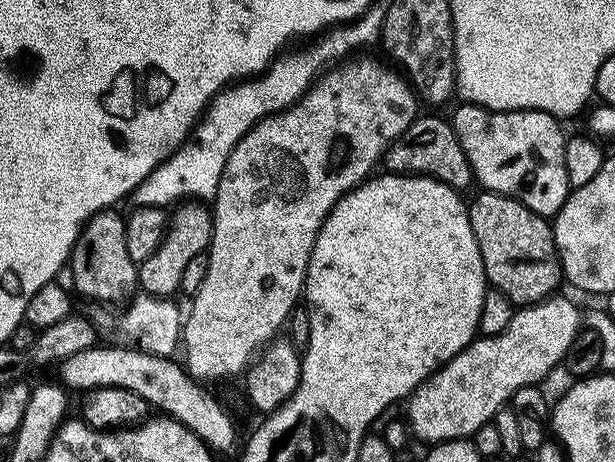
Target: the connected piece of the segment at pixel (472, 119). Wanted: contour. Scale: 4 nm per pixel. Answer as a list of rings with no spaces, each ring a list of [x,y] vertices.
[[[468,103],[460,107],[451,116],[451,124],[473,168],[476,184],[501,197],[515,198],[540,217],[556,218],[571,192],[562,122],[549,113],[496,113]]]

